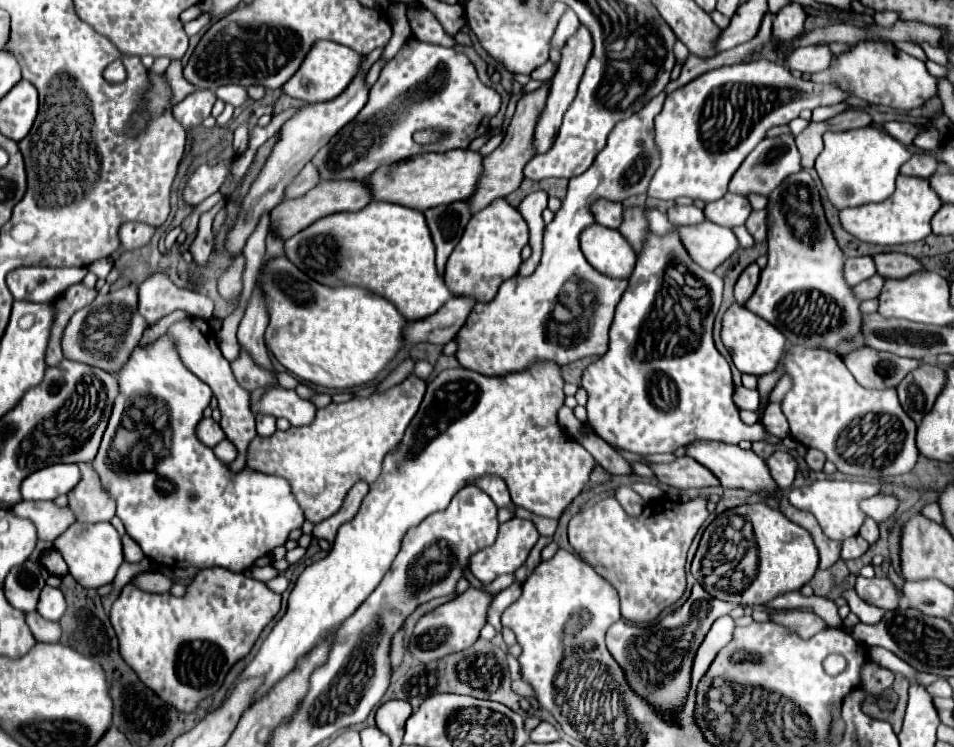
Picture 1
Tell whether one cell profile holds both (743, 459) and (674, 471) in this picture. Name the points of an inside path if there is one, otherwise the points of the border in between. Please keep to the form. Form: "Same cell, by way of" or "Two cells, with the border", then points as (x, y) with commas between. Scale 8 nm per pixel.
Two cells, with the border (686, 455), (688, 457), (693, 458), (693, 460), (699, 462), (699, 464), (703, 464), (705, 468), (708, 468), (719, 479), (720, 485)

